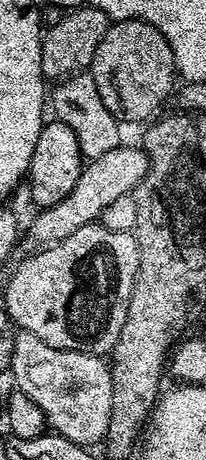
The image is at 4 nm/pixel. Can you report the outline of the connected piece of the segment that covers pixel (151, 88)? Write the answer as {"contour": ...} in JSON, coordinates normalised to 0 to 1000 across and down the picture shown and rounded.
{"contour":[[[684,43],[529,50],[495,91],[476,91],[476,109],[456,109],[437,163],[515,239],[607,272],[660,270],[675,261],[733,263],[864,183],[845,117],[806,83],[762,61]]]}

